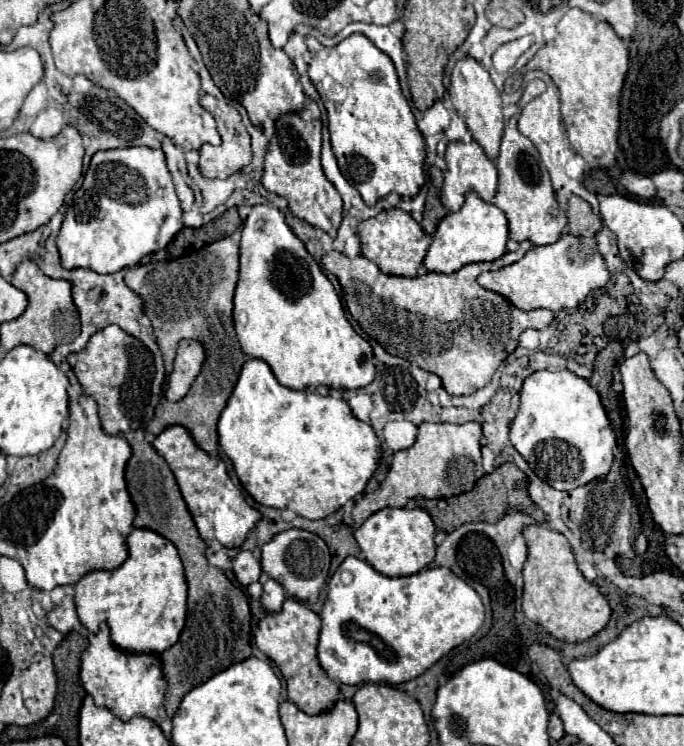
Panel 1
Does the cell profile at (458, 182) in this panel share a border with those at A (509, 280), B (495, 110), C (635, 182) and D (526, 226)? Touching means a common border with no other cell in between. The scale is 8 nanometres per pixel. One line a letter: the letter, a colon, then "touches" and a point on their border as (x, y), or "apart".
A: apart
B: touches (484, 151)
C: apart
D: touches (497, 181)

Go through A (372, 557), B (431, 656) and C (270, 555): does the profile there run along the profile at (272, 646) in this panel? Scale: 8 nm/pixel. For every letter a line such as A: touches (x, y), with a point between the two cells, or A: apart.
A: apart
B: touches (317, 656)
C: touches (297, 599)

